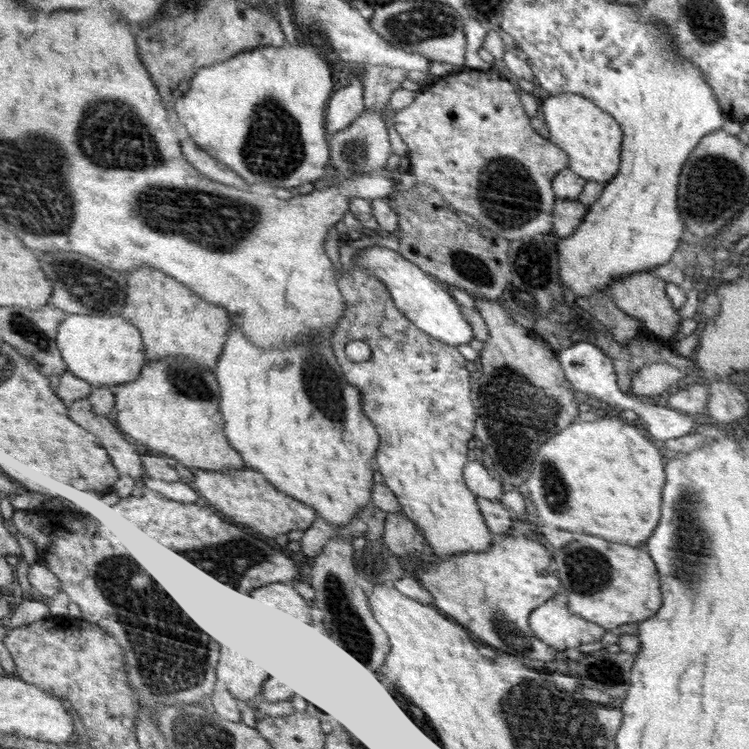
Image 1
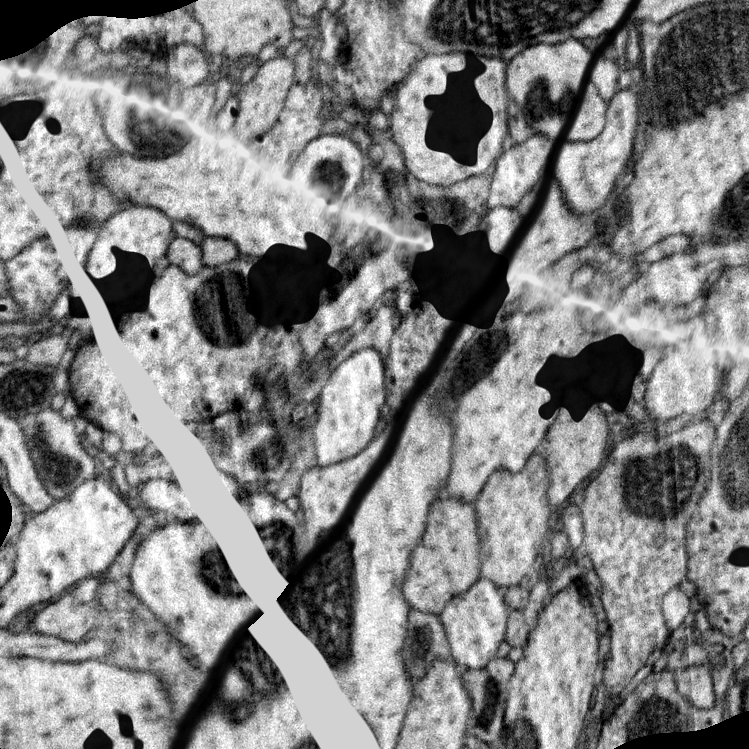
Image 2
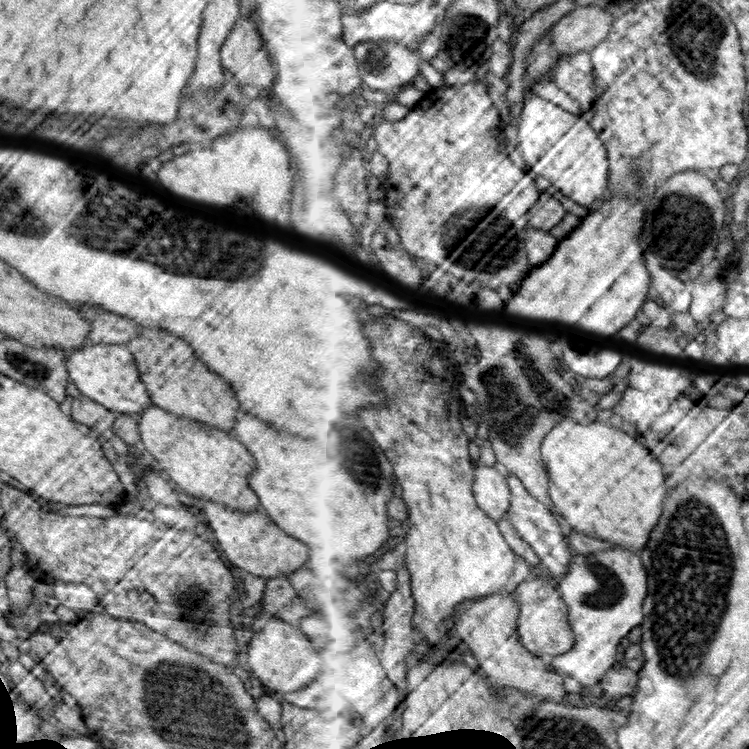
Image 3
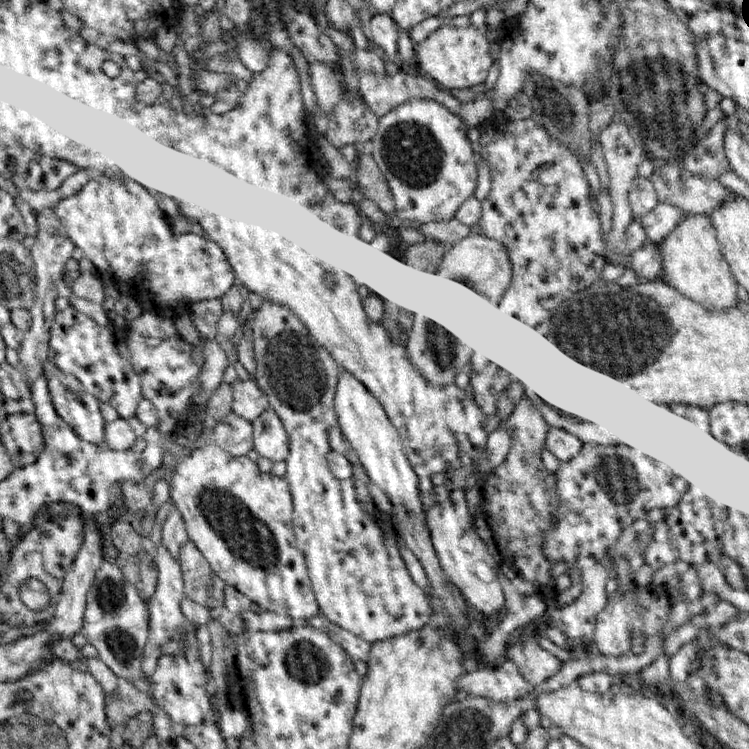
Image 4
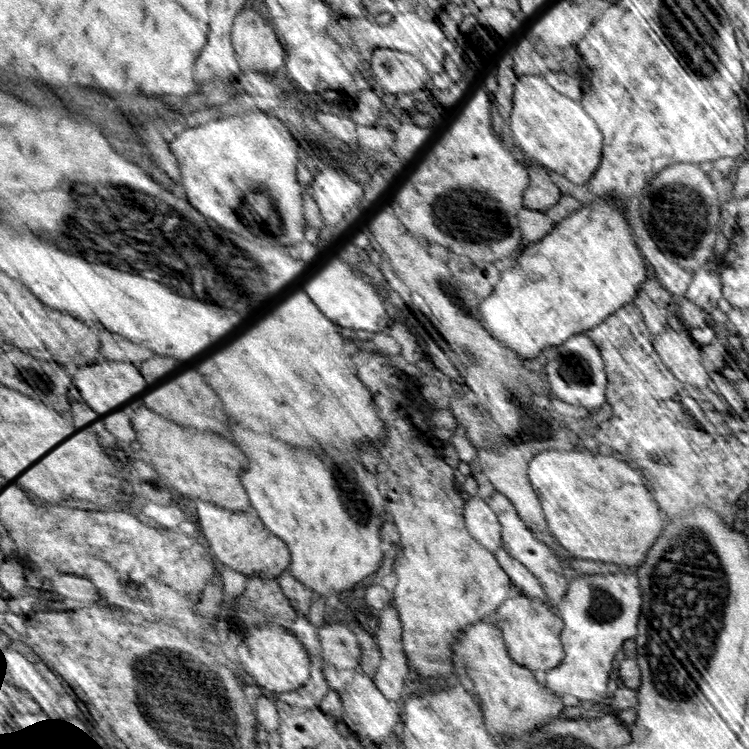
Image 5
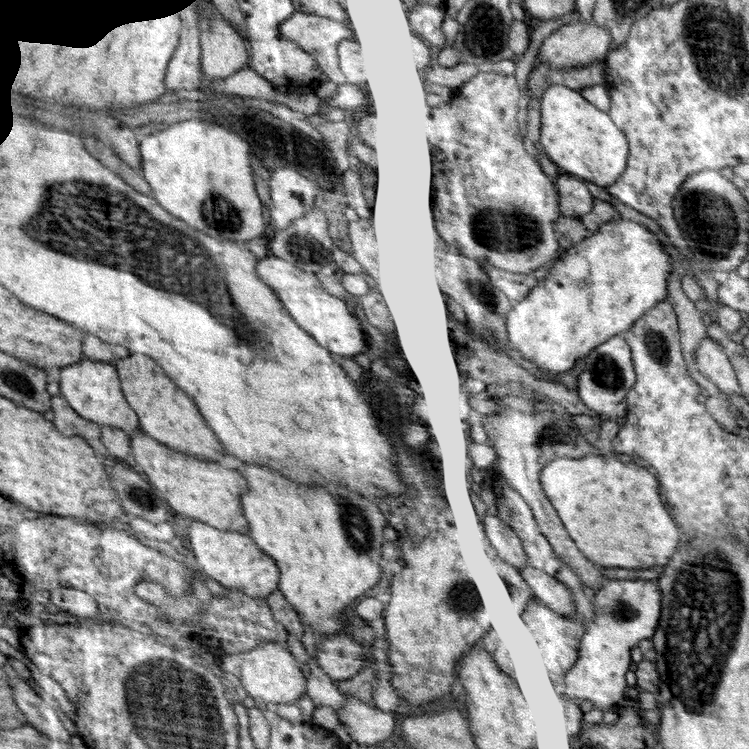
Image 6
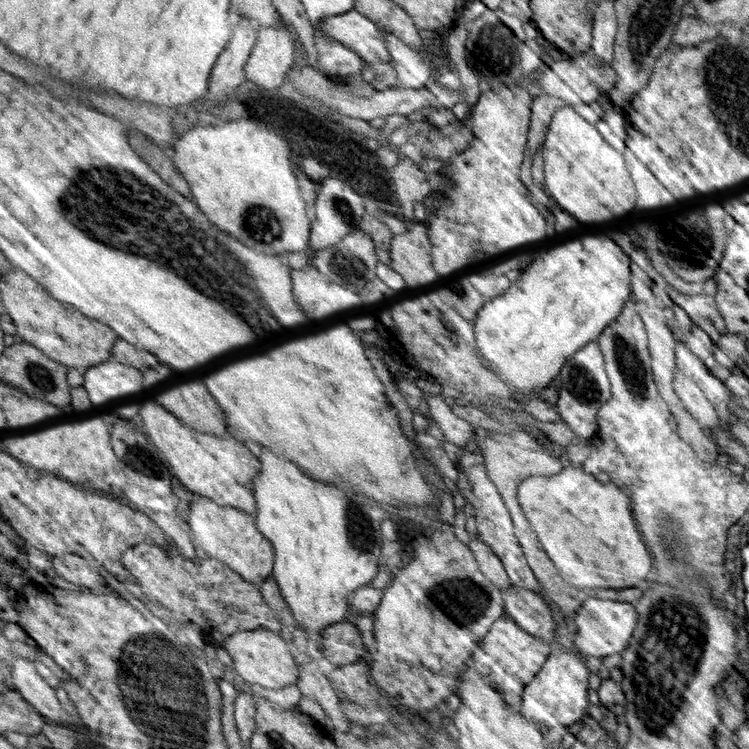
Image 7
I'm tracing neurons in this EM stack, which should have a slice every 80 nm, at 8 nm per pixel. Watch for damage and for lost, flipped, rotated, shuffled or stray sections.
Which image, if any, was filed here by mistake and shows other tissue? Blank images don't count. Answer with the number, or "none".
4

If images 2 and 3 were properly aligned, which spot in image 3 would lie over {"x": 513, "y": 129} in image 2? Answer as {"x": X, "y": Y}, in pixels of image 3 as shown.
{"x": 573, "y": 533}

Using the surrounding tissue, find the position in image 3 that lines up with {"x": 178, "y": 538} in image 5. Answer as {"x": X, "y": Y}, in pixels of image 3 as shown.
{"x": 188, "y": 546}

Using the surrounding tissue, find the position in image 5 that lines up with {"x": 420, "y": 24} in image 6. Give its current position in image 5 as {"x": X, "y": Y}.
{"x": 410, "y": 42}

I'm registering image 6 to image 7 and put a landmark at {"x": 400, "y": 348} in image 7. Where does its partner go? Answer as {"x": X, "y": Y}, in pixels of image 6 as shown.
{"x": 383, "y": 366}

